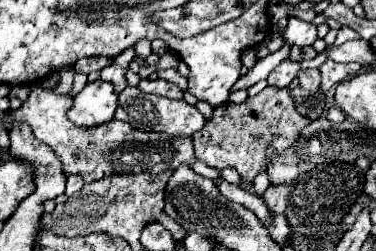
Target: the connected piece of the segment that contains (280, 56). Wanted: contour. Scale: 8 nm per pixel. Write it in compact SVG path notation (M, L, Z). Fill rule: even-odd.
M285 44L281 50L277 50L277 52L271 52L271 54L267 54L265 58L259 58L257 62L255 62L255 66L245 74L245 76L241 76L237 82L235 82L235 90L239 90L239 88L249 88L249 86L253 86L255 82L259 82L259 80L265 80L267 76L269 76L269 72L281 62L281 60L285 60L285 58L289 58L289 44Z

